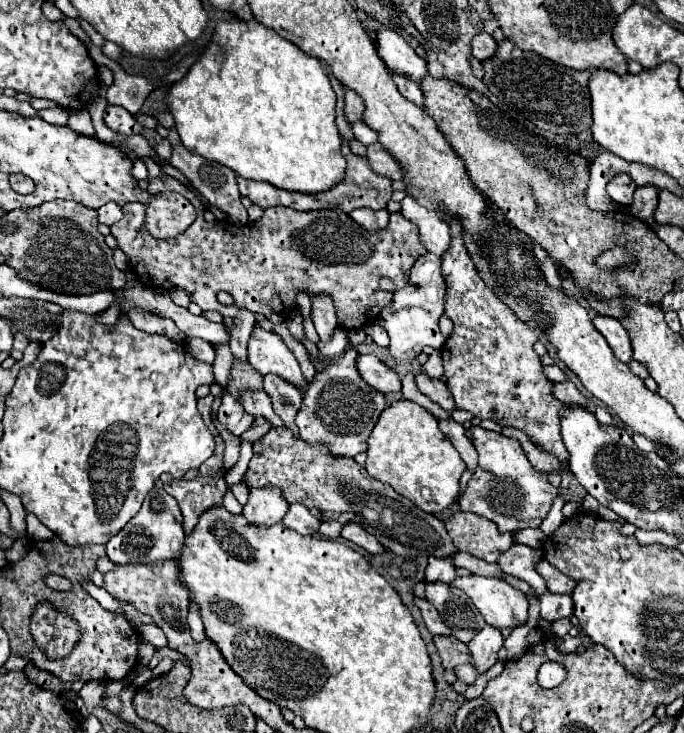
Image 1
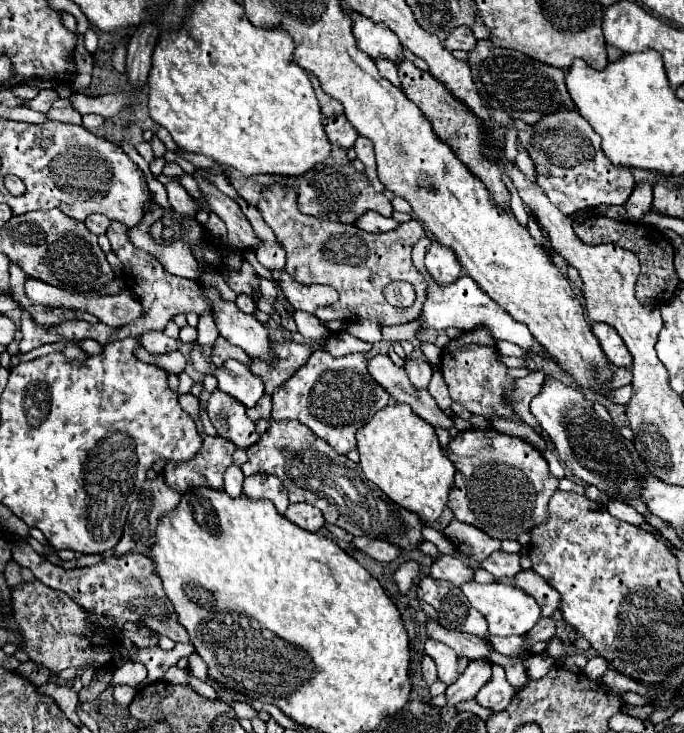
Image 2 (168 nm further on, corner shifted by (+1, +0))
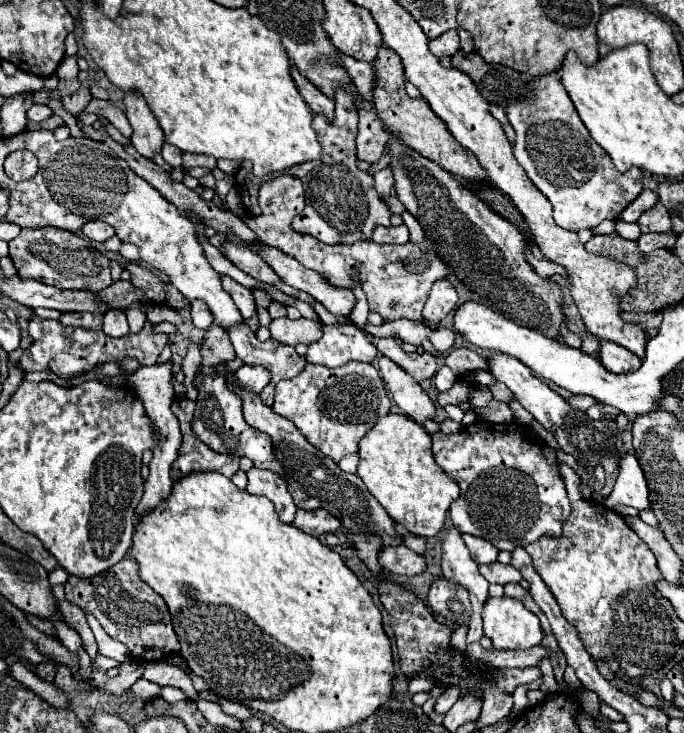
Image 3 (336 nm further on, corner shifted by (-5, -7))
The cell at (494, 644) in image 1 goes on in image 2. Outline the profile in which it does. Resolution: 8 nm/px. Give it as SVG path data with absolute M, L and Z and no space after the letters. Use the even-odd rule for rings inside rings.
M472 659L466 671L446 689L446 707L456 707L462 701L470 701L490 681L492 667L486 659Z

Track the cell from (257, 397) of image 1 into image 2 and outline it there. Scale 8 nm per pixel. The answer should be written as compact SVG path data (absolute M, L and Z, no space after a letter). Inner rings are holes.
M228 359L222 367L214 369L214 377L218 379L218 389L238 399L244 407L254 407L256 401L264 395L262 379L244 363Z

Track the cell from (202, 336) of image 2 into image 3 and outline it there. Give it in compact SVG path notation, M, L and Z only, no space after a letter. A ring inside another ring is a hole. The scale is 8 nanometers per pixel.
M194 300L192 302L192 320L194 320L194 326L202 332L208 332L208 328L212 326L212 314L210 310L206 308L204 302L200 300Z

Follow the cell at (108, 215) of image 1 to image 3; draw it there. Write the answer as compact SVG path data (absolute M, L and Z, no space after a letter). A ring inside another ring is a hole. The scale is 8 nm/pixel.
M90 220L88 224L84 224L82 234L94 242L106 242L114 236L114 228L102 220Z

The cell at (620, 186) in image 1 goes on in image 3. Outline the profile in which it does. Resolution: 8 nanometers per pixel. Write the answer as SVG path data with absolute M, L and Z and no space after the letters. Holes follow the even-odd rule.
M558 72L536 78L532 88L534 94L522 102L508 104L506 114L516 130L514 156L534 186L552 202L556 224L578 232L594 228L606 218L618 218L642 192L642 170L632 168L624 174L616 170L612 158L584 128L570 96L560 84Z

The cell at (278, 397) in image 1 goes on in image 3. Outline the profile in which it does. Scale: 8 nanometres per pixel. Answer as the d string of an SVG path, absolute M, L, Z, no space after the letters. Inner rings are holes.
M246 324L230 328L228 334L236 356L248 366L264 366L272 374L272 386L284 378L298 376L308 364L308 360L300 356L292 346L286 346L274 338L260 342Z

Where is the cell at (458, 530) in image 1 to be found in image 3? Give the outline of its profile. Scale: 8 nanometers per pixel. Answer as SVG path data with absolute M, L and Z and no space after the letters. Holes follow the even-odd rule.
M462 534L462 540L464 544L468 546L470 550L470 556L476 564L492 564L496 562L498 558L498 550L494 548L494 544L490 544L488 540L482 540L482 538L476 538L472 534Z

